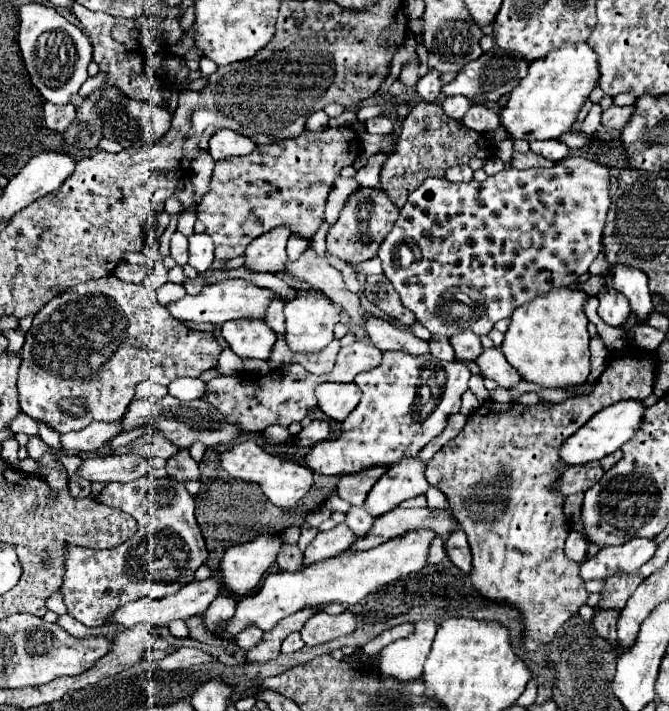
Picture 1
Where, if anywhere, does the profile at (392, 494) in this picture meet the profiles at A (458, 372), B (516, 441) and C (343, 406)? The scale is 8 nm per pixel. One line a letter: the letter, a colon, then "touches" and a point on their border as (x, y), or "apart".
A: touches (402, 459)
B: touches (426, 477)
C: apart

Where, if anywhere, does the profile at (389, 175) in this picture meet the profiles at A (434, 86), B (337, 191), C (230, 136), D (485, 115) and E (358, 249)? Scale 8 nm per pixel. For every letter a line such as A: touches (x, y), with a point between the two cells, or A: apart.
A: touches (430, 103)
B: apart
C: apart
D: touches (471, 128)
E: touches (388, 196)

